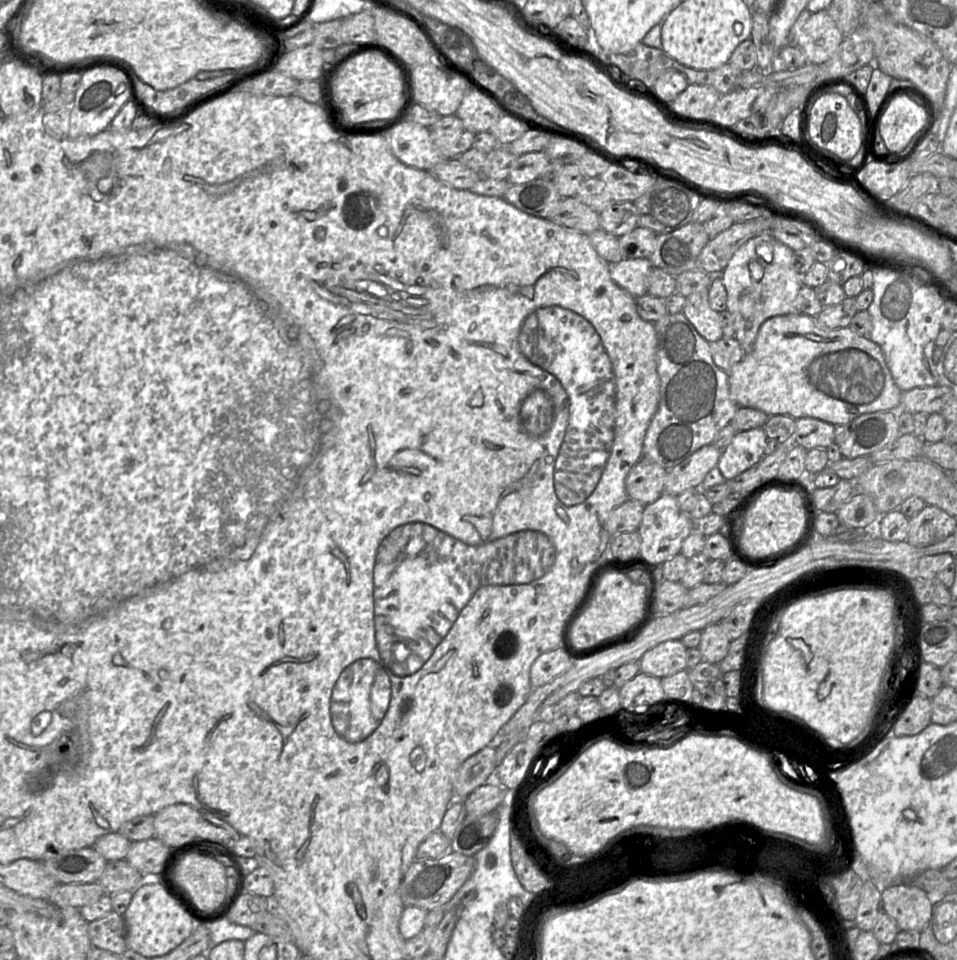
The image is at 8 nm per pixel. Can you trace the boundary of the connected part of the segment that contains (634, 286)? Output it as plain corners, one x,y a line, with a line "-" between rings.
649,258
623,259
610,264
612,280
634,298
647,294
648,276
653,266

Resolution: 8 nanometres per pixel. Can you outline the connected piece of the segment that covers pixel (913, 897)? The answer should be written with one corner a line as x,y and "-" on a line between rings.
894,882
882,887
881,910
897,924
899,930
920,933
926,928
932,917
932,903
922,889
904,882

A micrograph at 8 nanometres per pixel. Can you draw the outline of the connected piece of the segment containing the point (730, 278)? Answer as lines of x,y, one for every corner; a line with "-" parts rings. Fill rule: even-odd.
762,233
744,243
734,253
720,277
727,292
726,310
734,319
734,337
744,353
753,350
759,328
765,320
774,316
797,313
795,299
803,286
802,276
795,270
794,251
773,237
772,233

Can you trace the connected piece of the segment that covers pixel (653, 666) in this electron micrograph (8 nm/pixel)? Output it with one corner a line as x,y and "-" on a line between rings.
681,639
664,641
646,651
640,662
640,672
664,678
687,669
687,647

